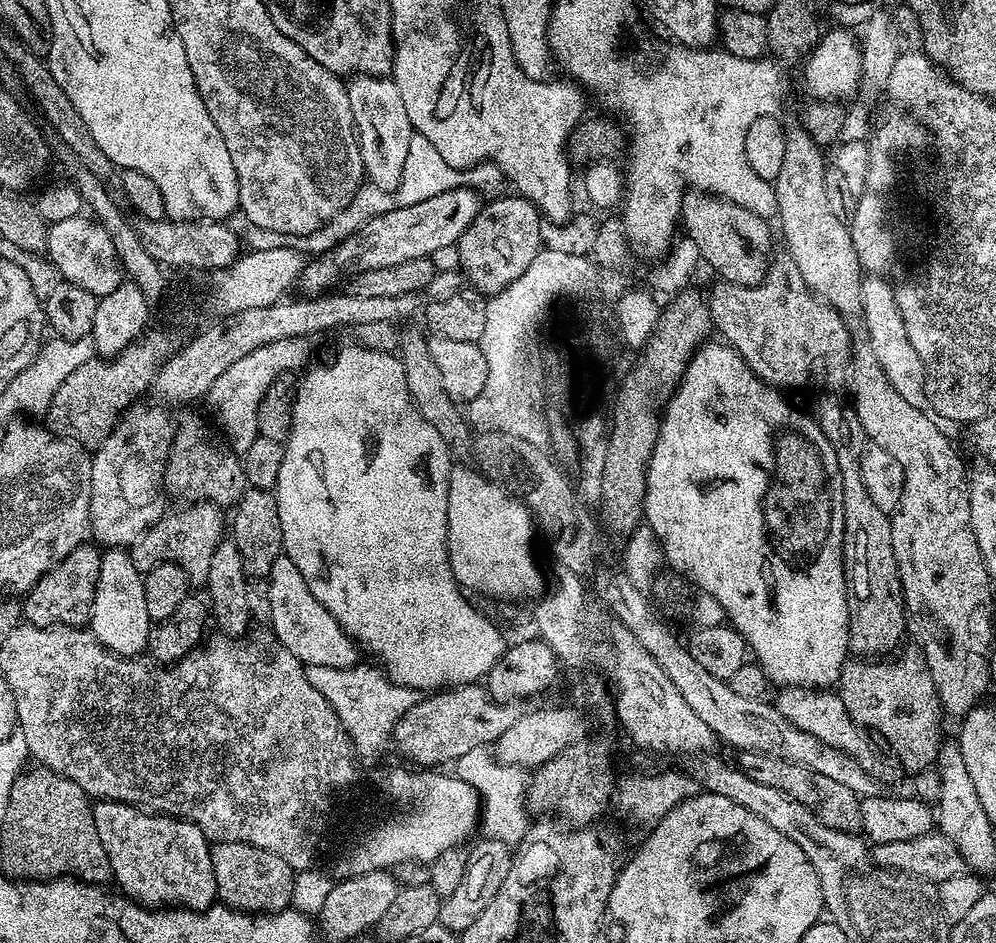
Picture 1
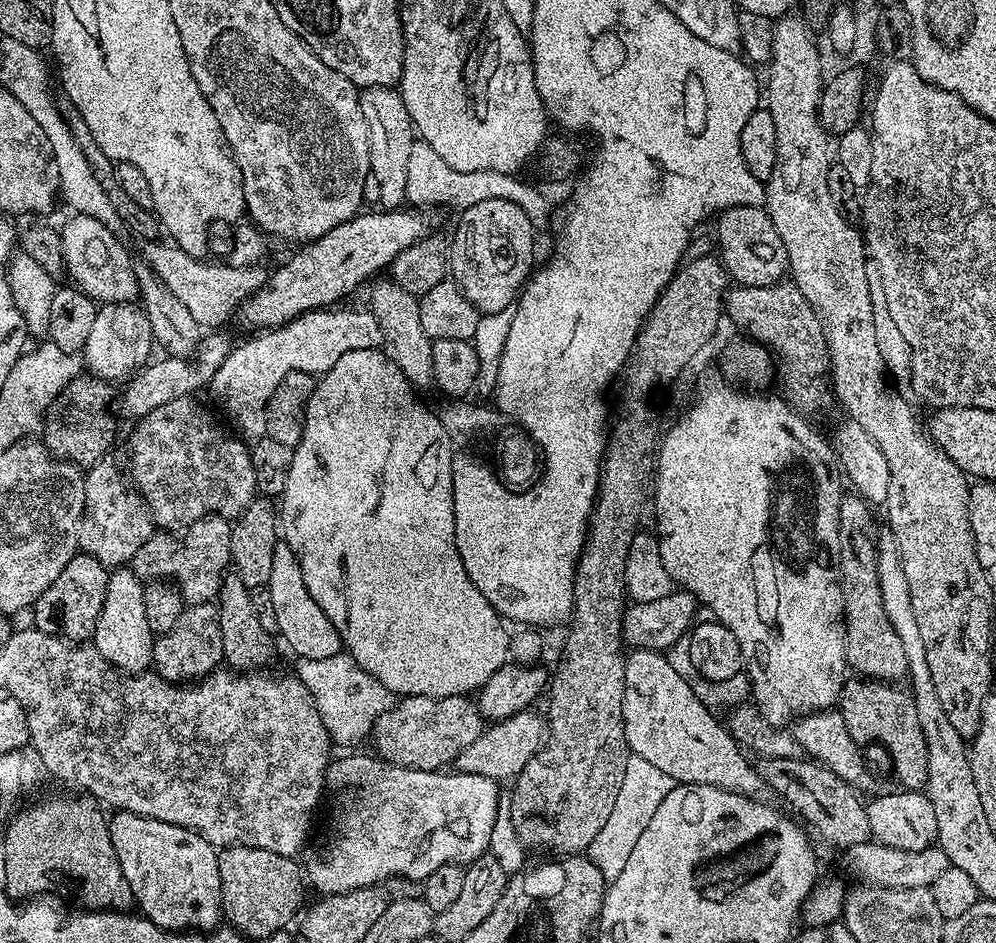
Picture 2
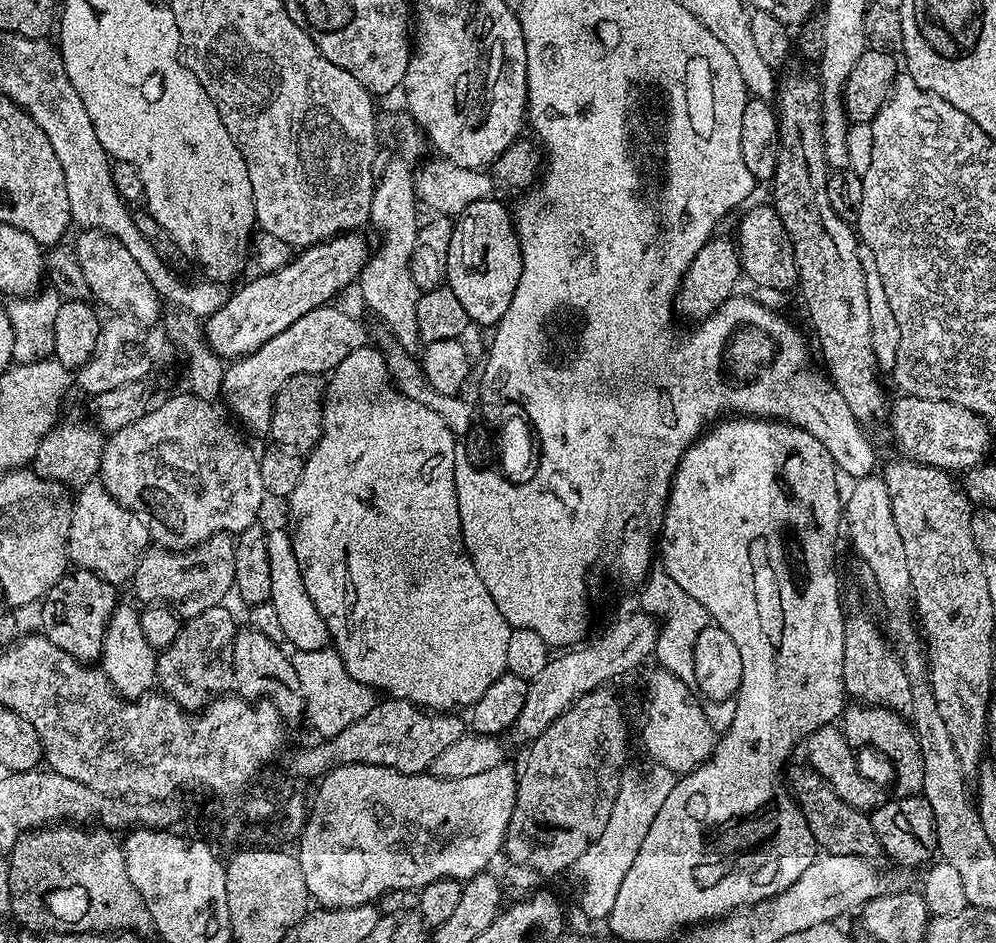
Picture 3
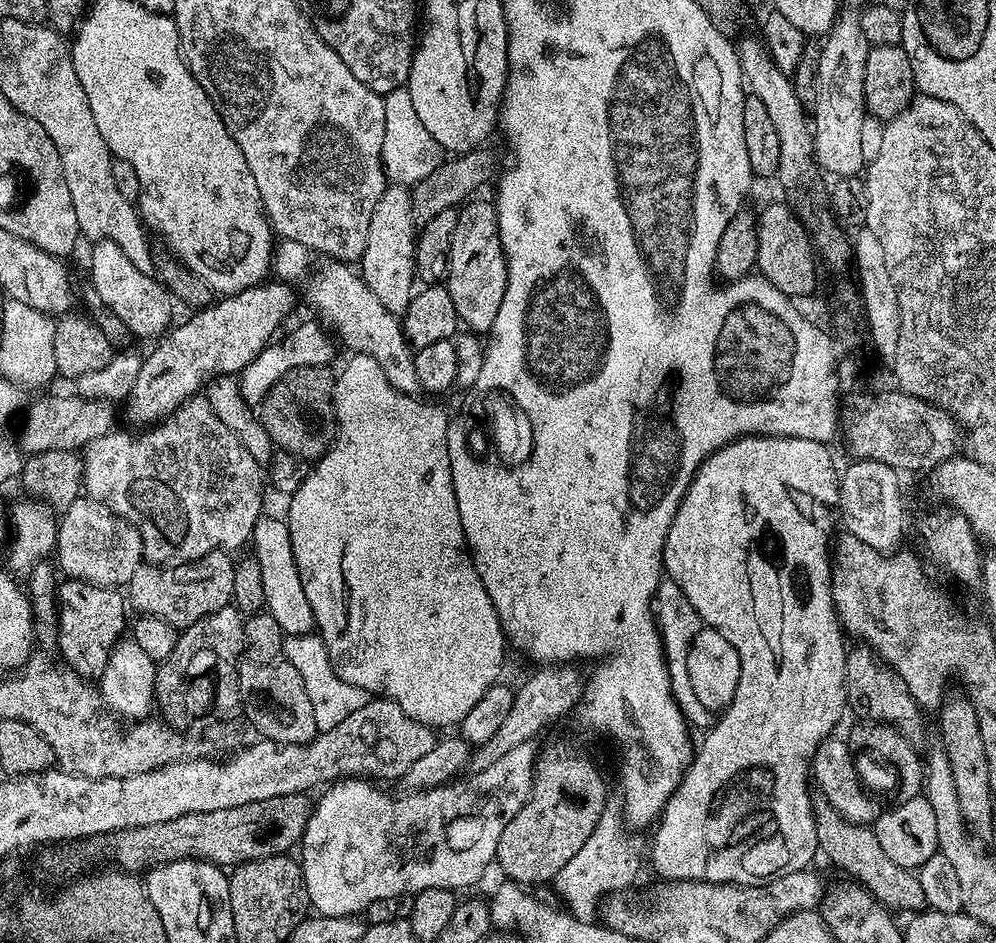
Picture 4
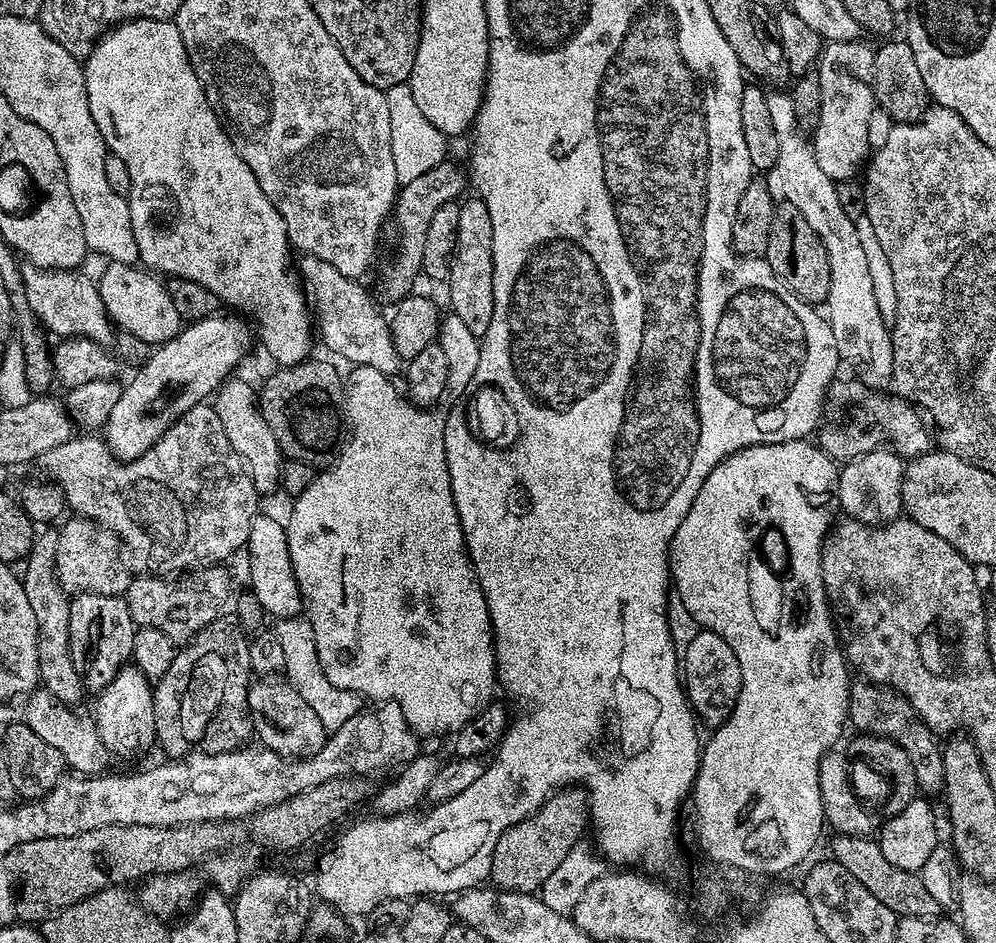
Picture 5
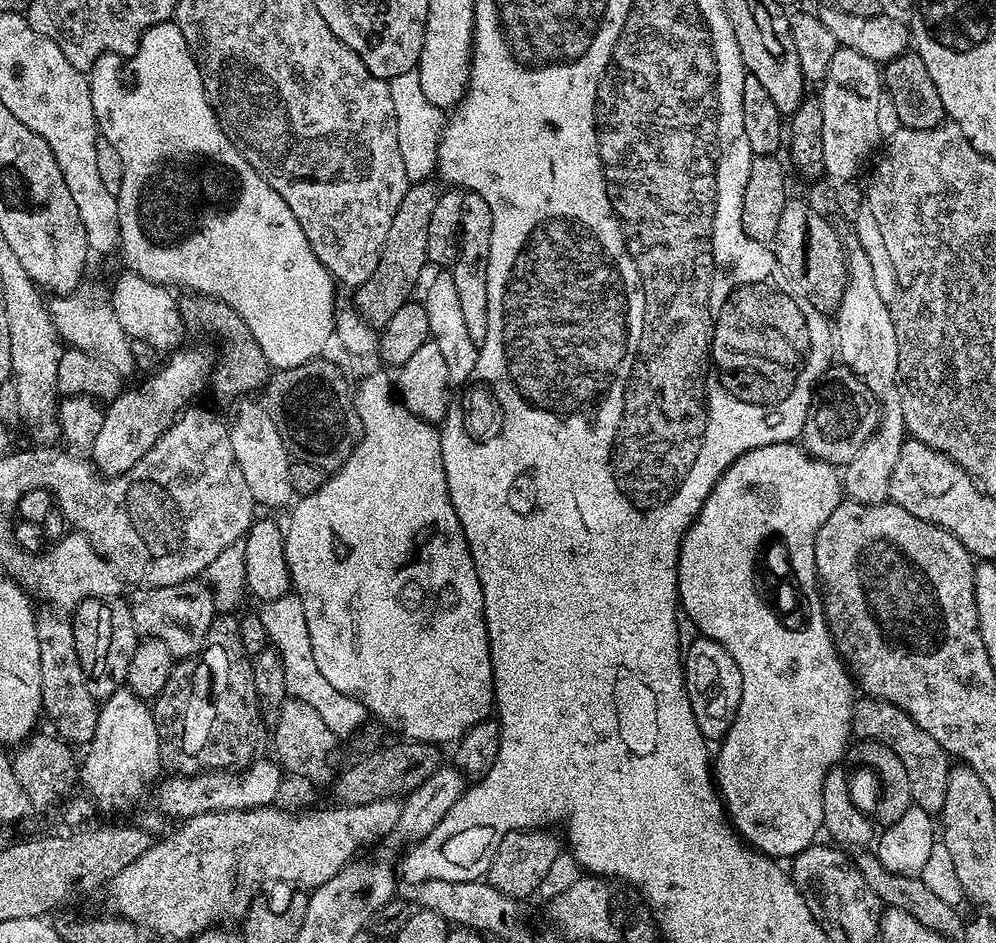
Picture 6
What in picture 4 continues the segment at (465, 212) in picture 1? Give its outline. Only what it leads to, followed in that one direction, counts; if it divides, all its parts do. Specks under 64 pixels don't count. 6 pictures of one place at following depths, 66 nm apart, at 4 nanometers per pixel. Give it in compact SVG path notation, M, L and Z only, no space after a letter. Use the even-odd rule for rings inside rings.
M261 282L255 284L253 288L225 295L209 304L208 307L193 311L189 315L192 316L189 320L182 321L180 325L177 323L157 343L161 344L149 356L145 355L141 359L138 382L134 382L130 394L126 397L129 422L140 424L132 426L159 424L161 420L171 416L172 411L178 406L182 406L197 395L213 376L230 376L243 372L246 366L250 366L250 362L254 362L254 358L258 358L262 349L273 343L274 337L277 335L275 332L279 330L280 323L291 314L292 307L296 304L296 296L292 293L293 285L291 283L268 283Z

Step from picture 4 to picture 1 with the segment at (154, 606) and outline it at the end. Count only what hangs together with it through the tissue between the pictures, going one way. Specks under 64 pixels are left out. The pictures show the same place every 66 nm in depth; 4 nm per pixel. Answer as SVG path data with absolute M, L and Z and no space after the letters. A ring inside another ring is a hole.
M192 502L180 506L177 512L171 512L161 516L157 524L146 529L130 545L134 566L143 574L159 564L177 564L189 581L207 581L210 558L214 558L214 550L218 550L221 540L226 536L225 509L219 504Z

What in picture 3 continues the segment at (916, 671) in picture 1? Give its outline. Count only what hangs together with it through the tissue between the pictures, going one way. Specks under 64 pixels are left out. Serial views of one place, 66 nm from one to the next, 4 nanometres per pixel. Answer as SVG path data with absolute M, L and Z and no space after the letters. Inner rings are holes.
M852 702L842 713L842 731L853 750L877 748L892 763L896 771L896 796L919 796L922 793L922 746L918 746L916 731L901 713L874 704Z

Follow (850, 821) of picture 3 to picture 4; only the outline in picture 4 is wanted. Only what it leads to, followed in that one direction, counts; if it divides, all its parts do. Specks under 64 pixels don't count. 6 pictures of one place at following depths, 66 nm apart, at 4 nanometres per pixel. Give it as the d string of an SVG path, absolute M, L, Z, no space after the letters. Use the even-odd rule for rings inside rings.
M823 798L812 801L812 817L816 827L816 846L821 857L825 856L836 868L849 872L851 879L865 888L878 903L889 910L896 908L923 909L926 894L922 894L922 882L911 868L898 866L878 846L875 831L866 824L851 824Z

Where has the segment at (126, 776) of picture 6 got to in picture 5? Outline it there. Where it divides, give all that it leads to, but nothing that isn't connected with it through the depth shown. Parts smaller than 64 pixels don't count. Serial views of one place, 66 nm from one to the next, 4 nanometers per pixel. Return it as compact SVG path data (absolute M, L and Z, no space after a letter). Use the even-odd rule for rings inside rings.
M125 666L117 672L114 682L95 697L94 719L104 747L109 753L144 752L156 744L156 723L152 709L153 685L135 666Z

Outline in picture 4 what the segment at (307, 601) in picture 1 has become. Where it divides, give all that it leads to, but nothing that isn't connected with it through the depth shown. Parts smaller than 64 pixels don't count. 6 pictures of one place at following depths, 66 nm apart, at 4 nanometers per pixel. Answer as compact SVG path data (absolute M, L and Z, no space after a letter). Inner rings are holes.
M262 514L252 531L250 541L258 566L262 569L262 590L266 590L264 607L282 626L285 636L307 636L316 628L316 619L306 602L306 590L302 590L302 578L294 562L294 550L290 546L290 530L283 519Z

